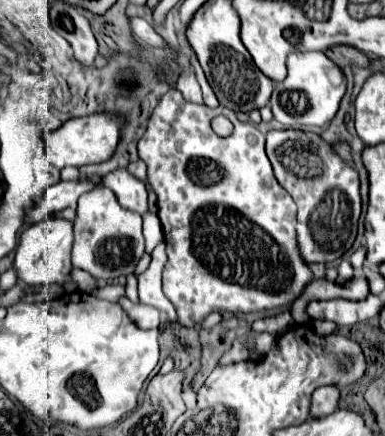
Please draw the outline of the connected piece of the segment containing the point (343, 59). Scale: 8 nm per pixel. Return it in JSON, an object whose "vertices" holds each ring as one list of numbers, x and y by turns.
{"vertices":[[337,45,331,47,327,51,327,55,339,65,339,67,347,67,347,65,359,65,359,67,367,67,369,65,369,57,353,47,345,47,345,45]]}

